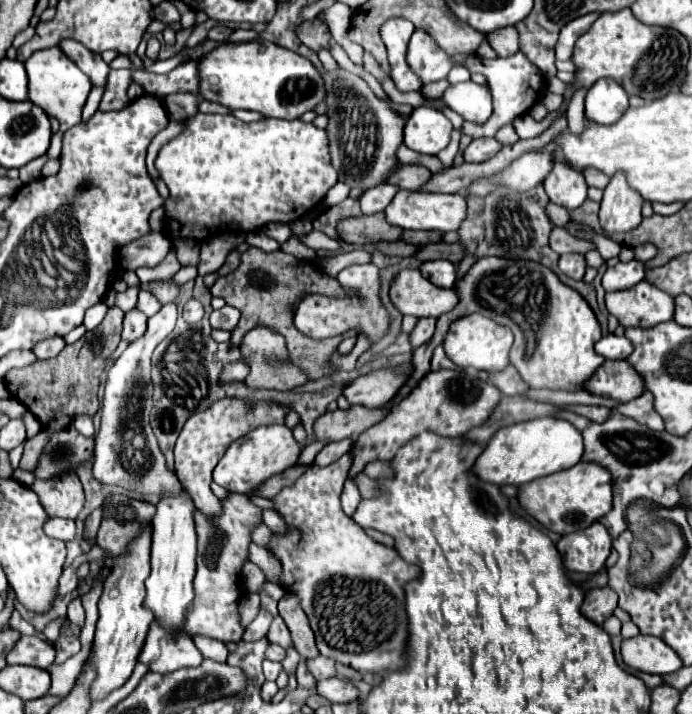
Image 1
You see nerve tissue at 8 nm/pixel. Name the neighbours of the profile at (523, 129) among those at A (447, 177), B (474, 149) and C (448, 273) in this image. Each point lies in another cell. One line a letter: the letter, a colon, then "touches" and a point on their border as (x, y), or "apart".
A: touches (544, 130)
B: apart
C: apart

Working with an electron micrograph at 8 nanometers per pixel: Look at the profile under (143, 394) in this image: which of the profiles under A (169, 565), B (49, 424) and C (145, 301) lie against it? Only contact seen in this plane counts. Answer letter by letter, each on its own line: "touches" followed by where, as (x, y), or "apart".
A: touches (172, 493)
B: touches (105, 371)
C: touches (156, 312)

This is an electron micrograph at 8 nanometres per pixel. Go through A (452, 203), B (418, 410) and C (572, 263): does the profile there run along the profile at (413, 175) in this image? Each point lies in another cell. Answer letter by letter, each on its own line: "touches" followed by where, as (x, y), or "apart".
A: touches (409, 190)
B: apart
C: apart

